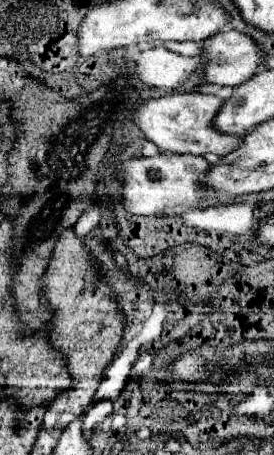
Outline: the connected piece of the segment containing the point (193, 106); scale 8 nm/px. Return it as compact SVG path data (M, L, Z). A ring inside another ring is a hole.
M173 93L159 99L139 101L133 113L133 123L141 129L141 133L157 145L161 153L191 153L191 155L227 155L233 151L241 139L235 135L219 133L211 127L213 117L217 115L223 99L217 95L201 95L201 93Z

